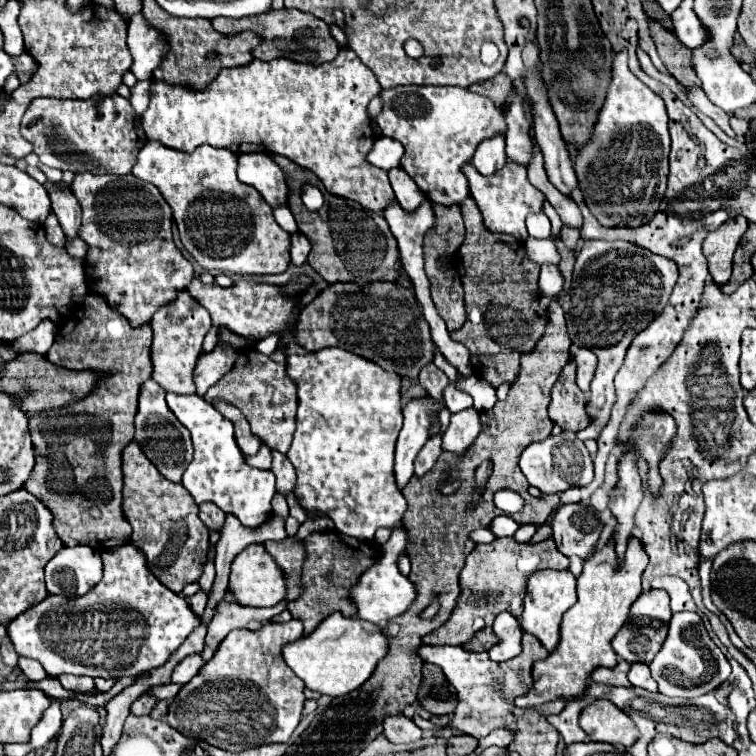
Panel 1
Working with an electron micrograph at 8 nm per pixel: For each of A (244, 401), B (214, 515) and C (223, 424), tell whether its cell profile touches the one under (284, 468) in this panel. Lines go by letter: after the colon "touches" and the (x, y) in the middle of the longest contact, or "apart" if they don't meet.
A: touches (279, 451)
B: apart
C: touches (274, 480)

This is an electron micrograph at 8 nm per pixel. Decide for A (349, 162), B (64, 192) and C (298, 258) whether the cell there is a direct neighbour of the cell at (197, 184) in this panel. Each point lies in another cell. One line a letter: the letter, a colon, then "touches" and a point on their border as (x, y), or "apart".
A: touches (195, 149)
B: apart
C: touches (290, 249)

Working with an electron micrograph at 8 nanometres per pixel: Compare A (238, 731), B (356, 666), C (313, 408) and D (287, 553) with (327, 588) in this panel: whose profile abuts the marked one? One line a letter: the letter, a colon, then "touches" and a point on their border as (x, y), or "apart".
A: touches (301, 622)
B: touches (328, 616)
C: touches (348, 536)
D: touches (301, 572)

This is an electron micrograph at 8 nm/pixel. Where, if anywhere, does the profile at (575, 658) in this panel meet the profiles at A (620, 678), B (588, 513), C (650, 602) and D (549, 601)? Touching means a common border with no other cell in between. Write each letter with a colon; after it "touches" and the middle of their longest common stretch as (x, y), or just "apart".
A: touches (603, 666)
B: touches (591, 554)
C: touches (621, 626)
D: touches (564, 614)

